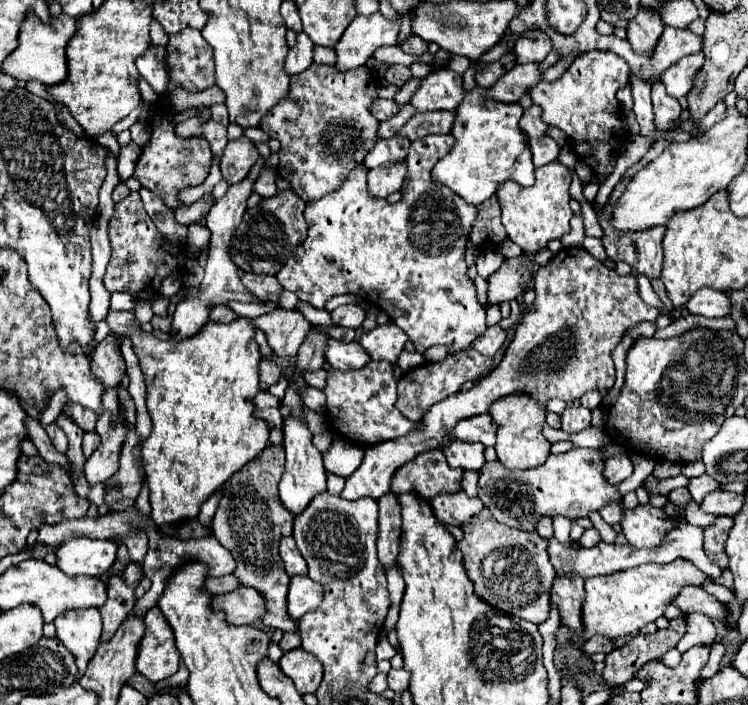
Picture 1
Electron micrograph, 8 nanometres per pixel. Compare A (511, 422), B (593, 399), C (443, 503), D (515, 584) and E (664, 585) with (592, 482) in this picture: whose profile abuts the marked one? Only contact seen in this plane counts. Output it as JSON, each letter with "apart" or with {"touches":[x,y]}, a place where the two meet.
{"A":{"touches":[522,469]},"B":"apart","C":{"touches":[481,500]},"D":{"touches":[504,523]},"E":"apart"}

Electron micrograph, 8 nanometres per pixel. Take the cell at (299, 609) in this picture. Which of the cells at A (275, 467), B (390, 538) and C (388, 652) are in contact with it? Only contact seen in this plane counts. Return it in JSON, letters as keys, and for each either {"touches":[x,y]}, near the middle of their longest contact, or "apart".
{"A":{"touches":[286,602]},"B":"apart","C":"apart"}

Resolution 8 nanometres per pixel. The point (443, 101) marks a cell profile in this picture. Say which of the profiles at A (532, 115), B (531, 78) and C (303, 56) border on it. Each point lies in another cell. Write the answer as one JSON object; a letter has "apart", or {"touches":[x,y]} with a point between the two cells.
{"A":"apart","B":"apart","C":"apart"}

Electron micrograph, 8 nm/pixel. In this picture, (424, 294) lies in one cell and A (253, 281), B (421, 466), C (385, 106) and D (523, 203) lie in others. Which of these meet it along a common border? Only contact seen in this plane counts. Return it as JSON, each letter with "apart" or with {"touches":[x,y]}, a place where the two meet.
{"A":{"touches":[280,282]},"B":"apart","C":"apart","D":"apart"}

